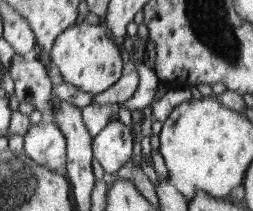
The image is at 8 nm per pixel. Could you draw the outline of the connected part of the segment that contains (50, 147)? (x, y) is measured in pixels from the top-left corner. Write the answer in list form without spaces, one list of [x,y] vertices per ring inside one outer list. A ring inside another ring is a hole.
[[[55,122],[32,124],[24,135],[23,153],[44,168],[66,176],[65,136]]]

